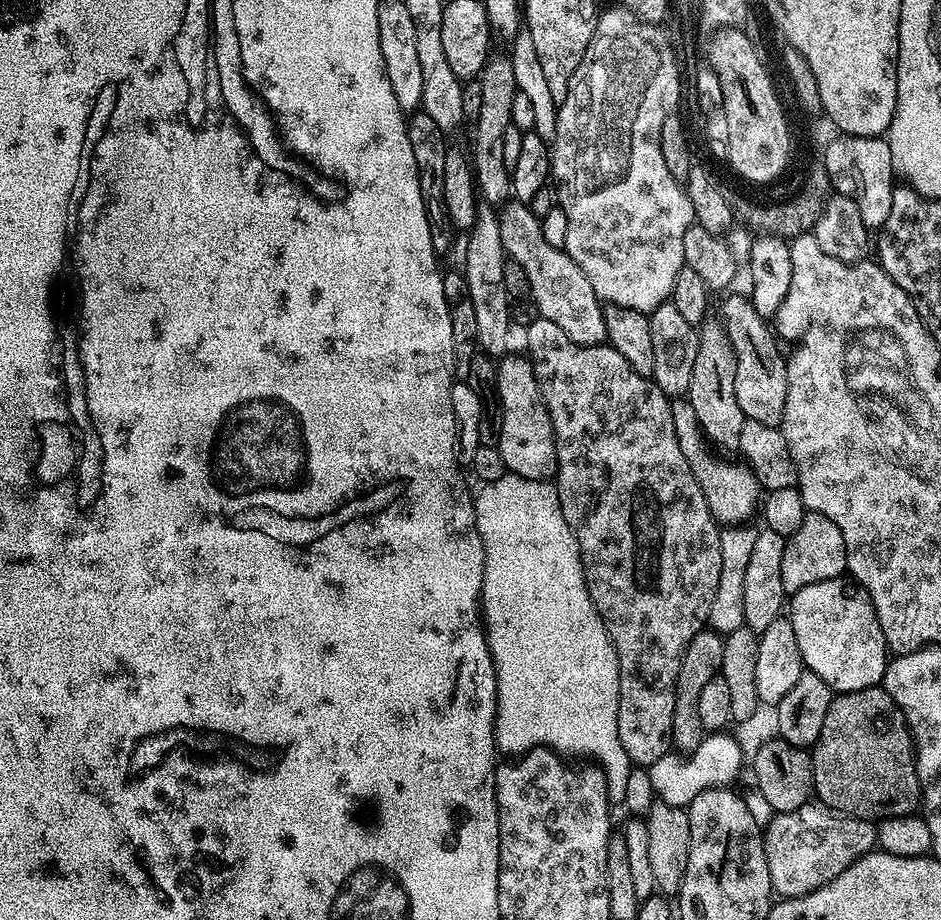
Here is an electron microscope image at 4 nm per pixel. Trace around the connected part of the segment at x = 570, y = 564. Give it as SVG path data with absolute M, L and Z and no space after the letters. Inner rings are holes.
M507 474L498 481L484 484L474 496L476 505L476 529L482 538L484 551L484 573L482 574L482 590L480 591L480 607L484 635L488 637L488 650L492 655L492 666L496 672L496 746L501 753L509 752L512 758L531 752L534 748L551 748L553 752L564 758L581 756L584 762L598 766L604 777L604 785L608 791L609 801L616 802L628 792L628 779L632 776L634 765L629 760L626 750L622 750L622 738L618 738L618 698L620 697L620 667L612 640L608 636L606 626L594 606L588 593L584 567L580 561L580 547L566 522L562 518L562 506L558 502L558 490L555 483L547 480L531 480Z

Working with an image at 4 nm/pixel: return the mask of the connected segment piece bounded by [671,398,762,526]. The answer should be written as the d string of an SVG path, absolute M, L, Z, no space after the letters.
M687 398L673 399L671 406L674 430L678 434L682 454L686 454L686 462L690 462L690 470L694 470L694 478L706 498L710 514L721 526L740 526L751 521L748 519L751 518L752 511L755 508L757 511L762 500L762 489L752 469L739 459L727 460L726 457L712 452L713 445L700 428L698 414L694 414L694 406Z

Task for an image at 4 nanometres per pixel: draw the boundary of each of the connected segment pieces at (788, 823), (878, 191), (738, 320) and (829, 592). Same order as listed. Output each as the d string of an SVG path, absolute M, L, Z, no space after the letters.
M809 802L793 812L777 812L771 818L773 820L763 829L764 849L766 866L770 868L772 890L780 898L805 896L826 886L826 882L838 878L842 870L877 847L876 824L873 821L847 816L819 802Z
M840 134L834 138L824 152L826 174L830 178L833 189L839 195L850 198L854 206L858 206L858 214L862 214L862 222L869 230L884 227L890 214L894 173L890 146L887 139L879 136L846 136Z
M747 295L726 297L722 312L722 320L728 329L728 337L736 355L734 394L738 398L738 406L742 406L745 418L779 428L786 410L788 362L785 353L780 353L781 345L769 321L760 316L758 310L754 310Z
M841 578L814 582L814 586L802 586L802 590L791 593L786 618L794 626L794 638L800 640L798 650L804 659L805 669L818 674L822 682L830 685L833 693L875 688L883 681L890 659L888 643L884 641L882 626L878 626L878 618L868 591L859 584L851 579Z

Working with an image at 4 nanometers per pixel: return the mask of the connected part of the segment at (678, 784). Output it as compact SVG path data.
M708 734L705 735L702 746L698 746L698 750L687 753L683 758L669 754L658 758L658 762L647 765L648 784L659 803L687 809L688 805L694 802L694 798L698 798L698 794L702 794L707 788L731 785L731 780L740 772L740 762L742 763L742 755L735 735Z

